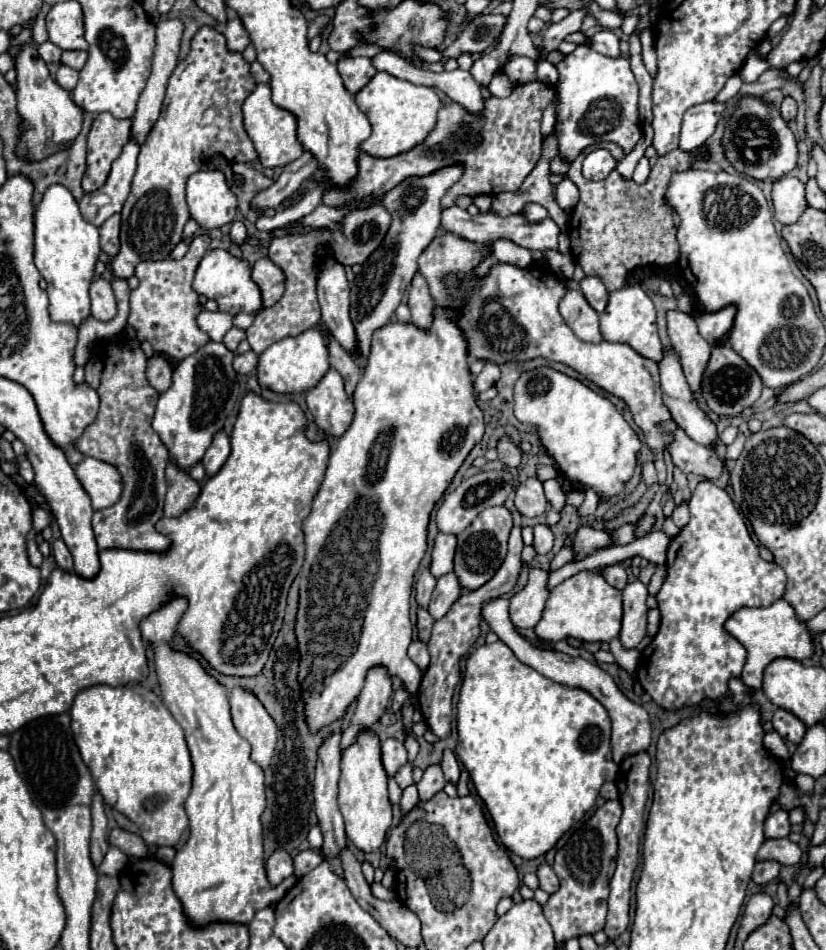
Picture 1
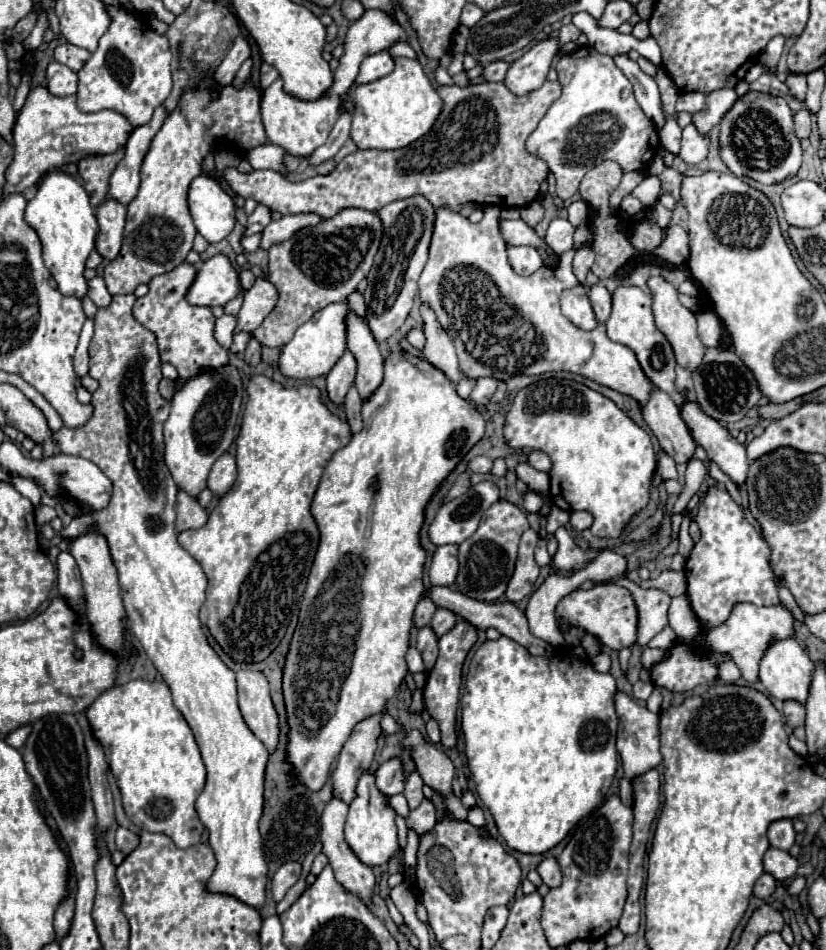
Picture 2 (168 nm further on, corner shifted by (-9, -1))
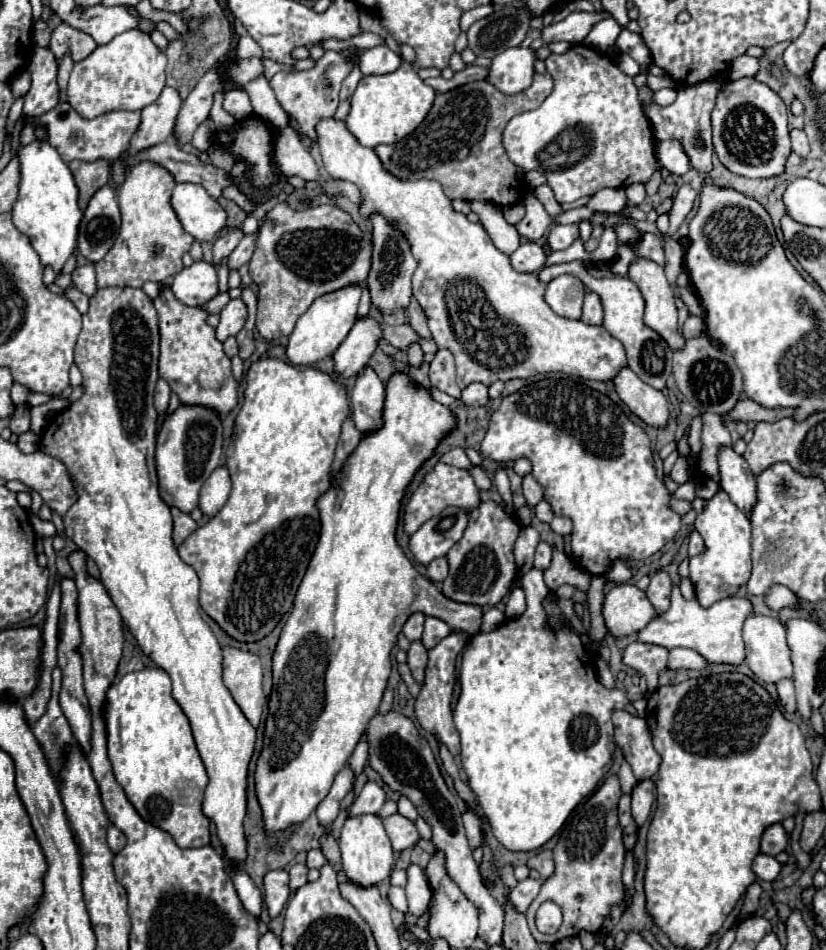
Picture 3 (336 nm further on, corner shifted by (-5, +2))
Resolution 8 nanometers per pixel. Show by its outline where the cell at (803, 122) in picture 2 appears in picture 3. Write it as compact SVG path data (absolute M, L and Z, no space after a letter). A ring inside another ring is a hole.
M792 130L790 138L792 138L792 152L796 152L800 158L806 158L810 152L810 146L804 130Z

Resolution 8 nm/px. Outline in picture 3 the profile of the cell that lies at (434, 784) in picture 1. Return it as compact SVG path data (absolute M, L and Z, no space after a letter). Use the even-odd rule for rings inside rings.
M398 812L384 820L384 828L386 828L386 834L392 842L392 848L398 852L414 846L420 838L416 826L408 818L402 818Z

